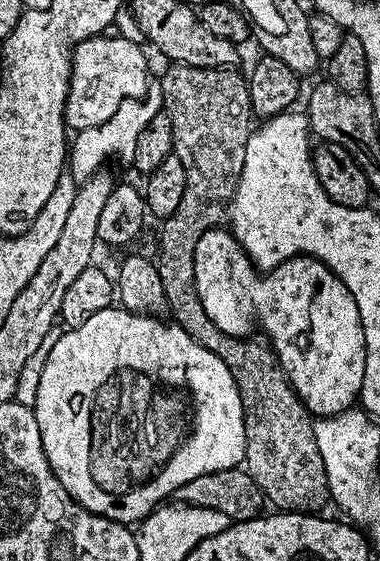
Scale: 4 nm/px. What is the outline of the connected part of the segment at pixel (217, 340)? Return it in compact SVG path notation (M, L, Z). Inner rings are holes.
M170 63L165 66L166 74L162 77L162 94L160 100L164 106L165 112L170 114L172 119L172 129L174 131L174 151L176 155L180 155L180 163L184 163L184 171L188 174L188 183L184 183L184 199L180 199L180 207L176 207L176 211L172 211L170 217L165 218L161 222L162 234L158 237L158 257L156 256L156 264L160 271L160 279L164 283L164 295L166 296L166 309L171 313L173 324L178 325L184 331L188 331L188 335L192 335L192 339L196 339L196 343L200 343L204 347L208 347L208 351L212 351L220 359L224 359L224 367L228 367L228 371L232 371L232 379L236 383L236 387L240 391L240 399L242 400L242 410L244 411L244 435L246 436L246 455L244 458L244 468L247 473L252 475L252 479L260 487L263 498L267 502L274 504L273 508L278 511L289 511L292 513L313 513L317 514L331 500L330 484L328 483L328 475L324 471L324 459L320 459L320 447L316 447L316 435L314 434L314 421L312 414L306 410L306 405L298 397L290 380L287 379L282 366L278 364L278 356L274 354L273 348L265 340L253 341L253 336L247 335L244 337L233 337L224 331L220 331L220 327L216 327L216 323L212 323L212 319L208 319L208 314L204 312L204 303L200 303L200 295L196 291L196 271L194 270L194 256L196 255L196 243L200 243L200 235L204 235L204 231L209 229L217 229L223 224L222 221L226 217L226 205L233 202L234 193L238 189L238 184L242 178L244 171L244 151L248 147L248 139L252 132L252 110L250 107L250 86L247 78L239 72L237 68L229 69L209 69L208 67L192 67L191 65L179 65ZM186 133L198 133L198 157L192 150L186 149Z

